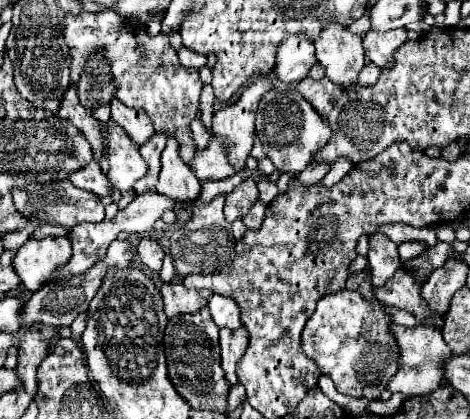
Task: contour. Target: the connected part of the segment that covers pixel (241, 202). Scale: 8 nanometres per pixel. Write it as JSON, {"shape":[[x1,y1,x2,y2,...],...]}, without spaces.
{"shape":[[256,178,244,180,240,186,234,188,232,194,226,196,226,206,224,214,228,222,234,222,236,218,244,218,248,214,250,206,258,200,258,188,256,188]]}

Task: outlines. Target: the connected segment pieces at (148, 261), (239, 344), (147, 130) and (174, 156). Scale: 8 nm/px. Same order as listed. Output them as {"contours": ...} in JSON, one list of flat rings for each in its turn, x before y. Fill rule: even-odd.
{"contours":[[[142,238,138,244,138,256,144,262,146,268,150,268,152,272,160,272,162,268,162,258,164,258,164,250,160,248,158,242,150,240,150,238]],[[240,326,238,330,220,328,220,346,222,346,222,370,226,372,226,380,234,386,238,382,234,368,248,348,246,328,244,326]],[[118,98,112,100,110,110,112,110,112,120,126,130,126,134,132,138,134,144,142,146,154,134,152,120,142,110,132,110,132,108,124,106]],[[174,138,168,140,162,152,162,170,156,190,158,194,164,194,166,198,172,198,184,206,190,206,200,194,200,182,192,174,192,168,182,162,178,154,178,142]]]}

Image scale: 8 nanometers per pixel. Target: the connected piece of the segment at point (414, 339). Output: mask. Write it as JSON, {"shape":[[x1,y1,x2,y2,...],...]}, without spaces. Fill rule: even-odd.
{"shape":[[392,324,392,332,400,346,400,370,390,380,388,390,400,392,404,396,424,396,436,390,444,376,444,358,452,356,452,350,448,350,448,344,442,340,440,330,434,326,404,328,404,326]]}

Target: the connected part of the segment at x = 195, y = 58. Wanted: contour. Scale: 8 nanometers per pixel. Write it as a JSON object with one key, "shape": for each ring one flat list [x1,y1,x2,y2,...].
{"shape":[[182,48,182,50,178,52,178,56,180,56,180,64,182,64,184,68,202,68,202,66,206,66,206,56,204,56,204,54,198,54,198,52,194,52,194,50]]}

